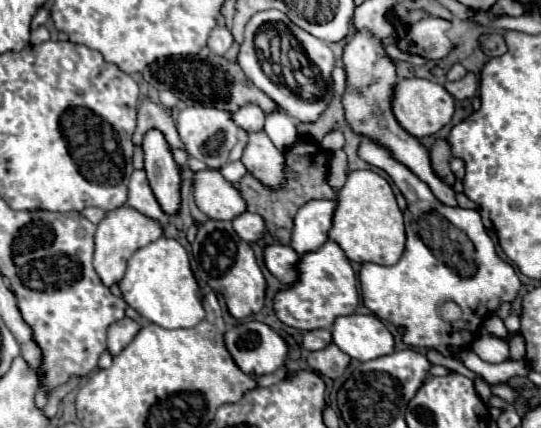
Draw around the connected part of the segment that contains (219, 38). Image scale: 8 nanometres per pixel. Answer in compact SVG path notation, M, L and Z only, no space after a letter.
M215 26L211 30L211 36L209 36L211 52L223 56L229 50L231 44L233 44L233 34L231 34L231 30L227 26Z

